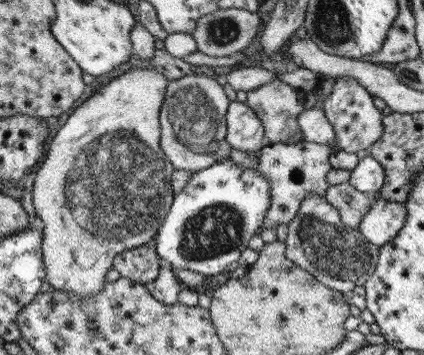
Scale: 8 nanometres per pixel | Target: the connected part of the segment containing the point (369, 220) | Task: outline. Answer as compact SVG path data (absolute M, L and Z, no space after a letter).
M375 196L372 206L361 220L358 230L367 241L381 247L399 233L405 218L404 202L389 201Z

